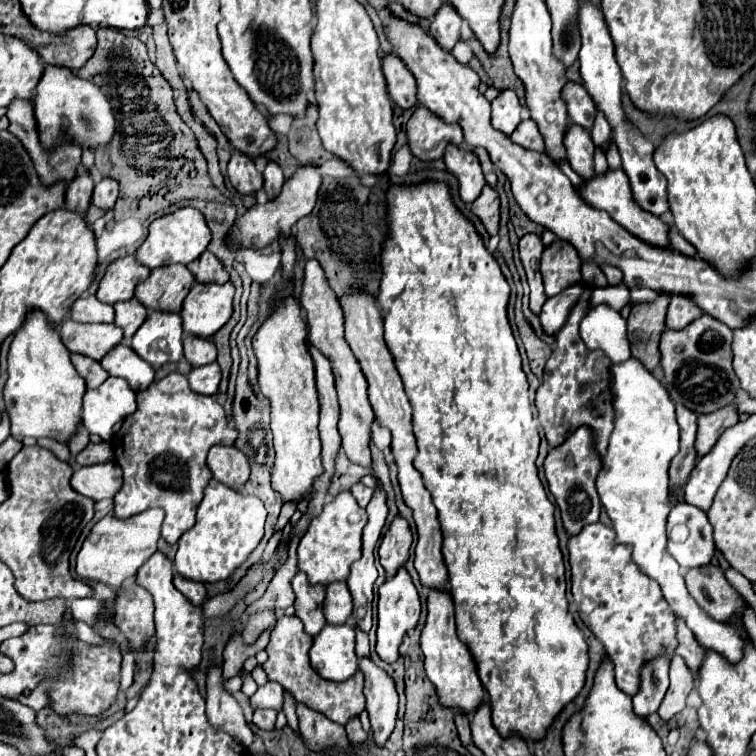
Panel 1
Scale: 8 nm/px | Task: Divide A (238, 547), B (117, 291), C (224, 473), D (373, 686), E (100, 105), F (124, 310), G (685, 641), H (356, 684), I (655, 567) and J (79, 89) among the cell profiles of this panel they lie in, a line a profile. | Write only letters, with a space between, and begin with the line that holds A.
A
B
C
D
E J
F
G
H
I

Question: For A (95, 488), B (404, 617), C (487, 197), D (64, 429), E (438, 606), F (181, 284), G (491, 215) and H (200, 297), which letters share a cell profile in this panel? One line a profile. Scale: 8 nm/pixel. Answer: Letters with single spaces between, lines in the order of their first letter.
A
B
C G
D
E
F
H

